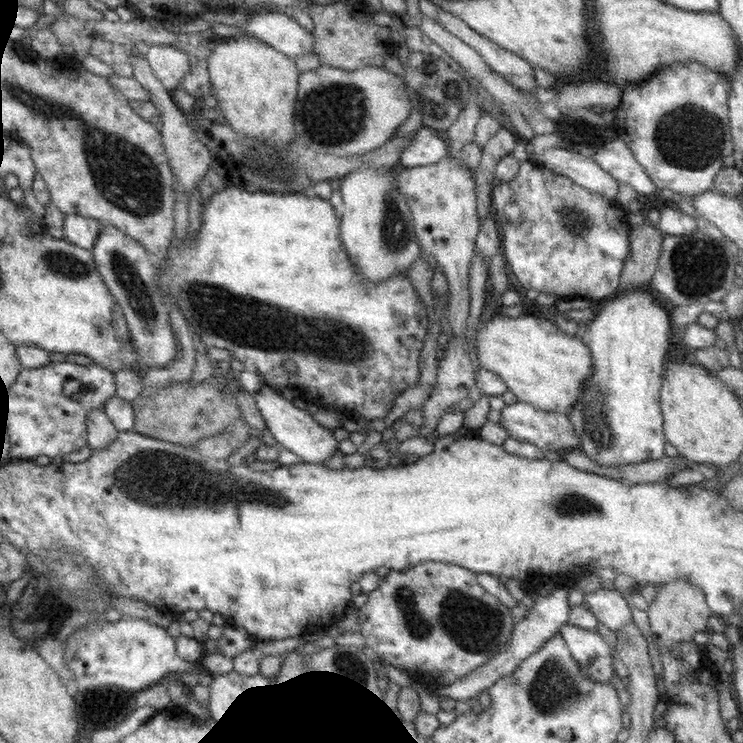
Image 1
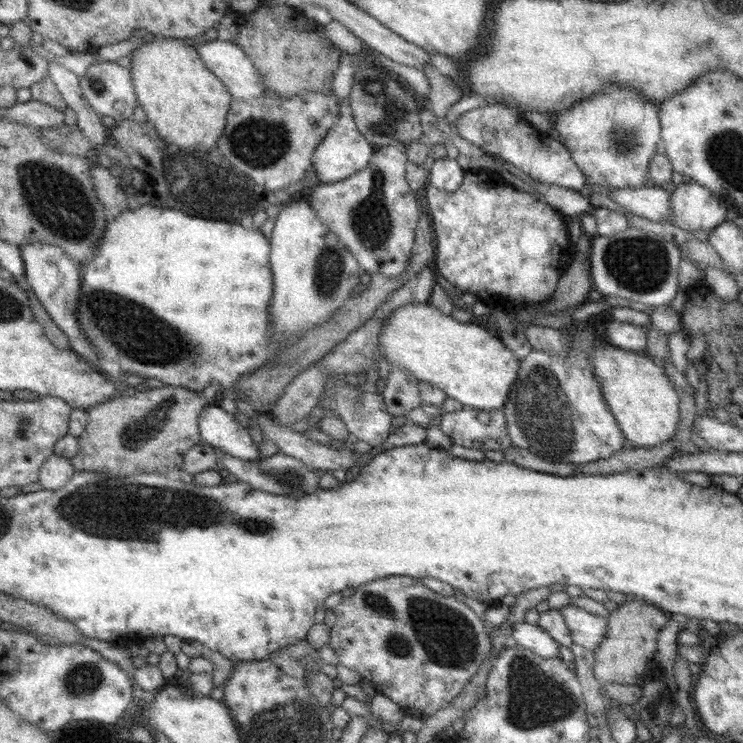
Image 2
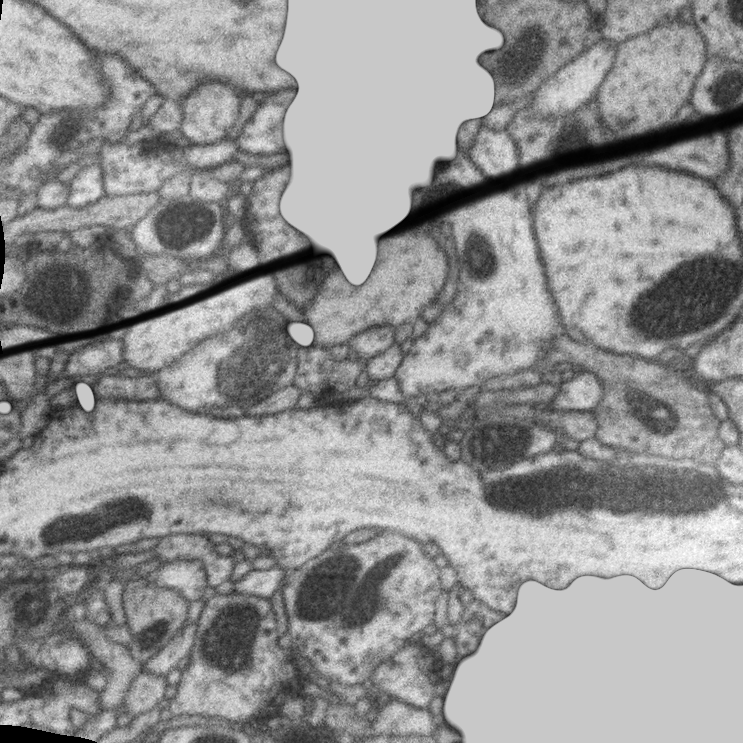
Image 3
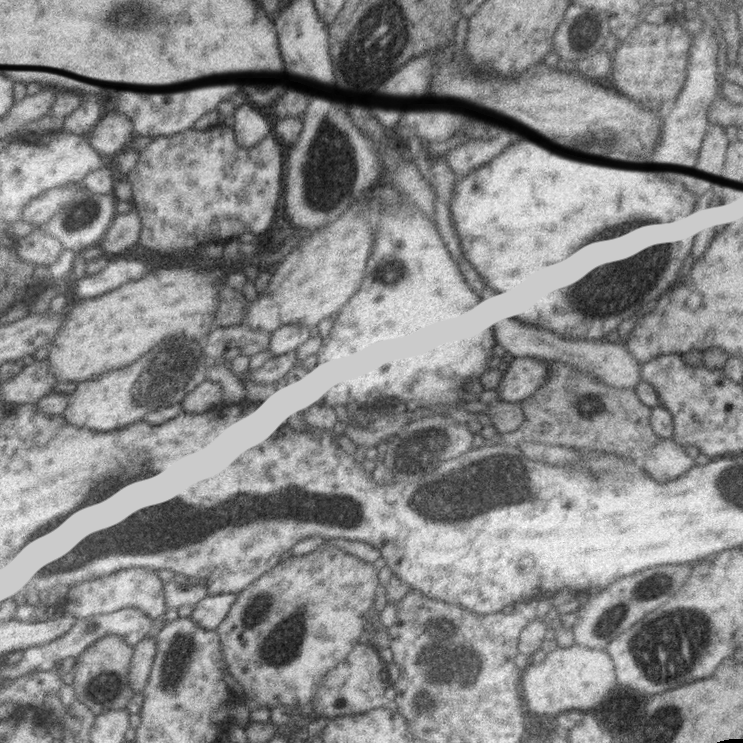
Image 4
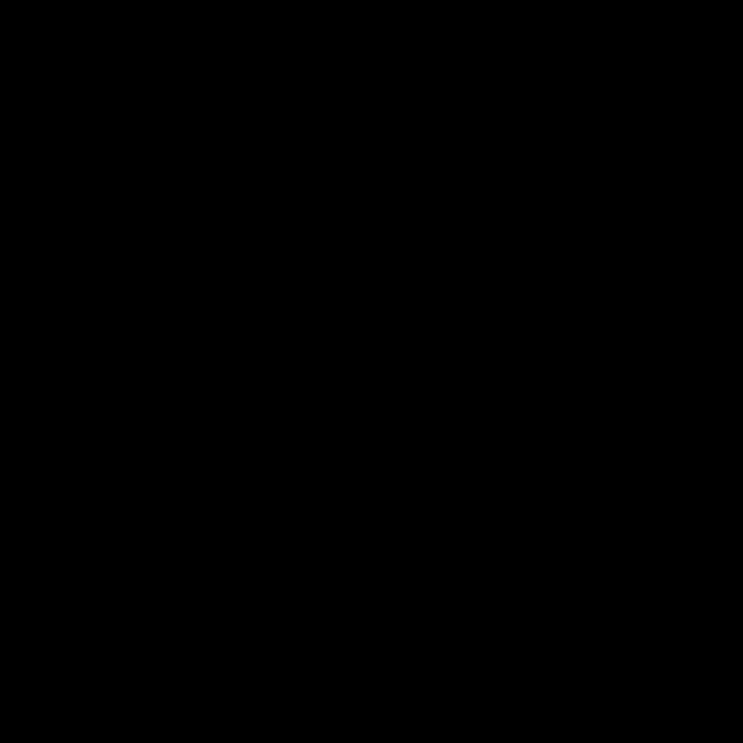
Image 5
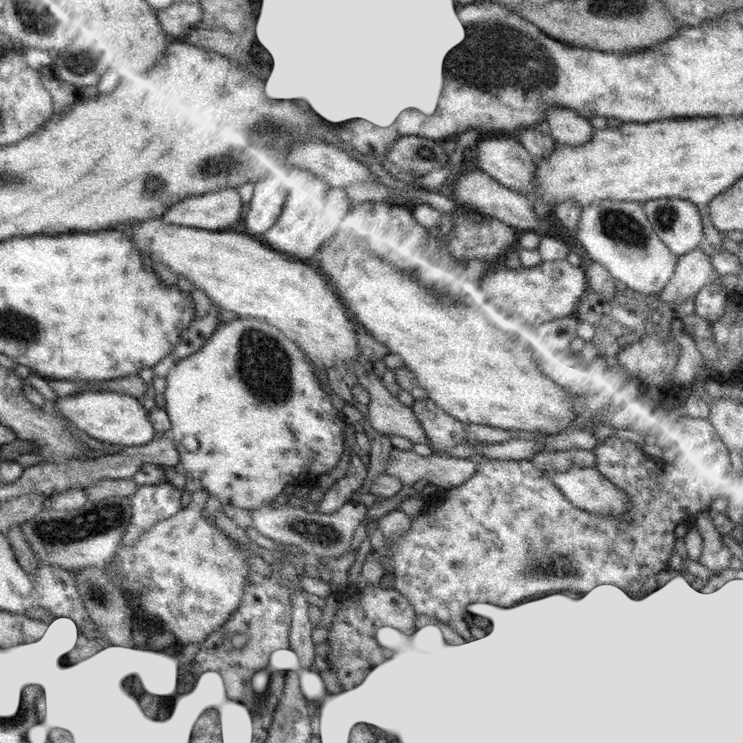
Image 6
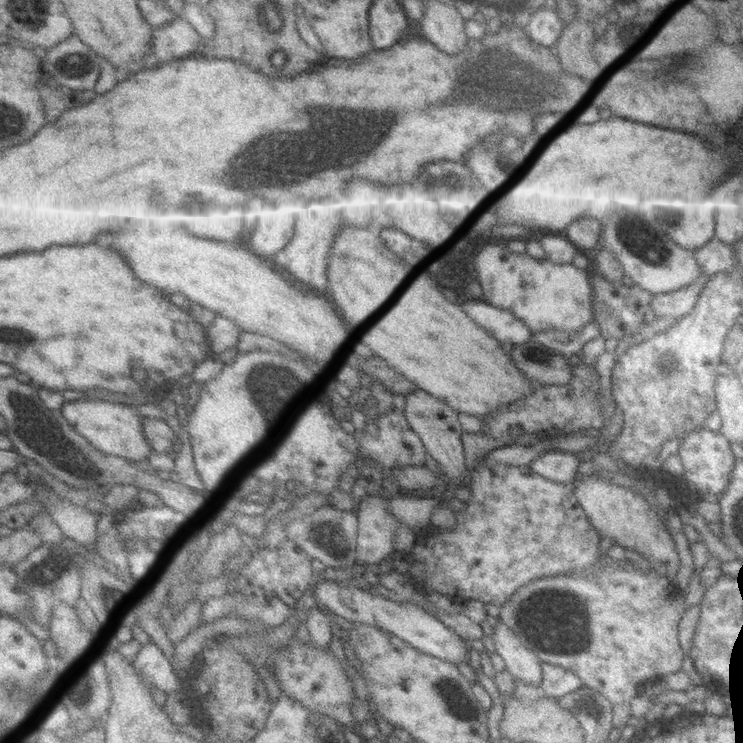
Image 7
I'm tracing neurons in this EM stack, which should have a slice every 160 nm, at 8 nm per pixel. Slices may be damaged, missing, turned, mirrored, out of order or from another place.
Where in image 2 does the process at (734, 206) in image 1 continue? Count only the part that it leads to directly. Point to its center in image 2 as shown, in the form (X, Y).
(652, 203)

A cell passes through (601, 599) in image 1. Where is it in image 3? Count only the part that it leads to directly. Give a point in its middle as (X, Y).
(189, 578)

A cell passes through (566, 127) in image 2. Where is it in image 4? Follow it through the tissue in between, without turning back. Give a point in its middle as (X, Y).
(82, 121)

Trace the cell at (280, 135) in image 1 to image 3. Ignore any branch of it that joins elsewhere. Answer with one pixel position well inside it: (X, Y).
(651, 76)

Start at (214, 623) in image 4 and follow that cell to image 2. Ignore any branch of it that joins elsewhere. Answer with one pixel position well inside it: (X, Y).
(532, 637)

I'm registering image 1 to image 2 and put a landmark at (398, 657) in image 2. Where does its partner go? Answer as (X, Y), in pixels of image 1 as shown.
(435, 644)

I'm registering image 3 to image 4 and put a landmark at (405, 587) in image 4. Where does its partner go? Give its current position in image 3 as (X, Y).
(466, 582)

